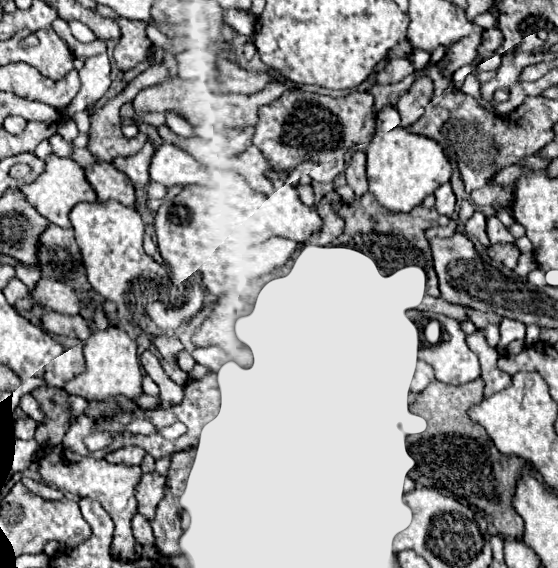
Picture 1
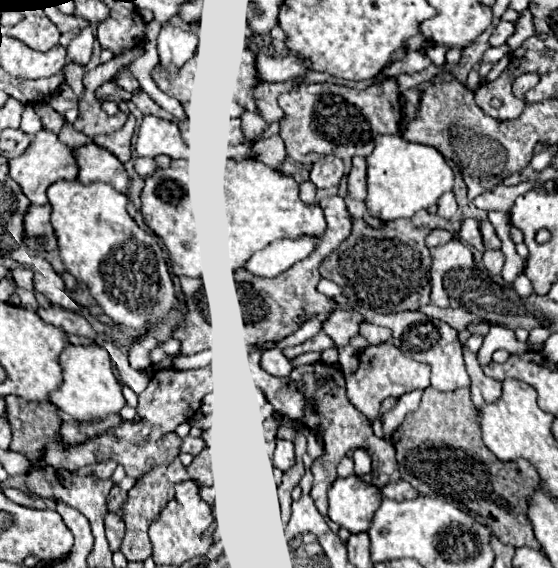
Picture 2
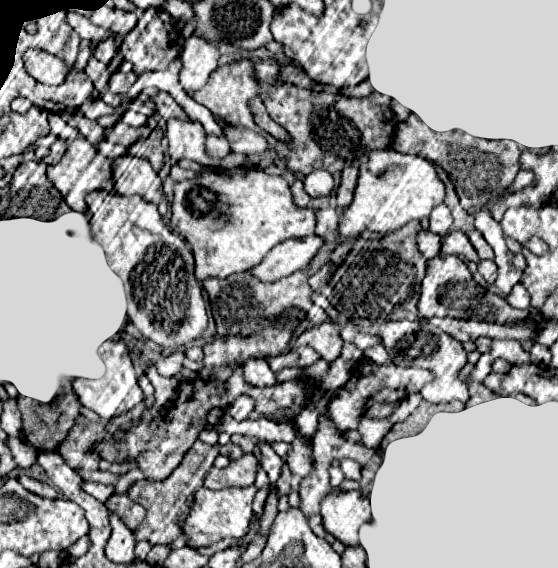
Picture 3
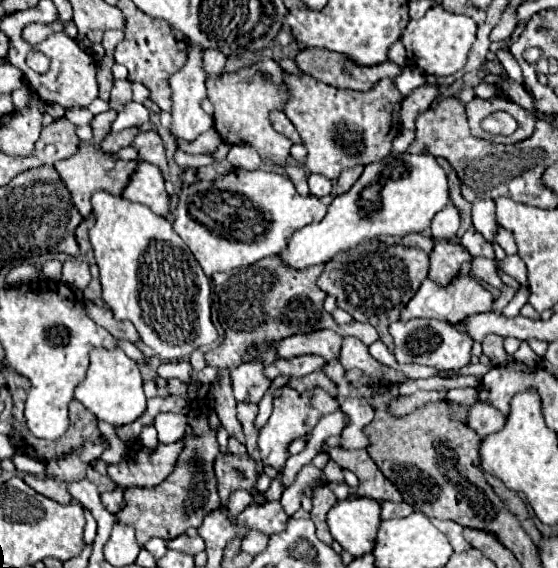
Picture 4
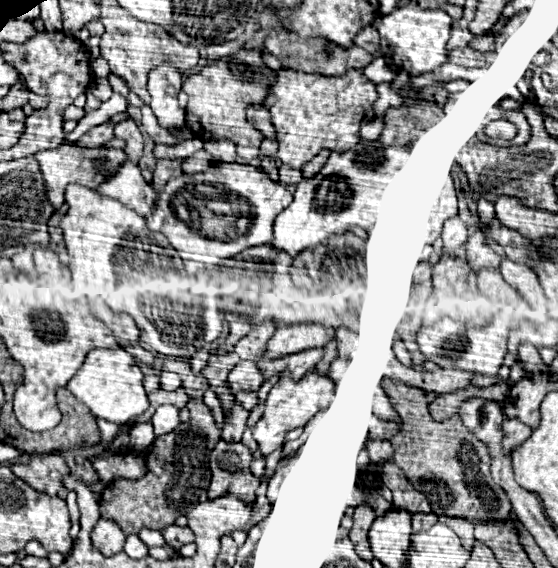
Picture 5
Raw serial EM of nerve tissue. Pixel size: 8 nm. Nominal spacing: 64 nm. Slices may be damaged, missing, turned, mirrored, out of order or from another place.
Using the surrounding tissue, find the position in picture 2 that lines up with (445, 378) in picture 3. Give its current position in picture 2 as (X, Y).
(448, 368)

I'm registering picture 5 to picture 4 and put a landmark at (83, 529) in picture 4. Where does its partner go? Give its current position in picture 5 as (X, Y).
(68, 517)

